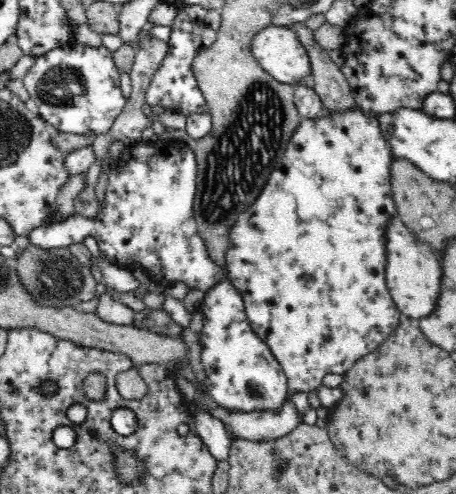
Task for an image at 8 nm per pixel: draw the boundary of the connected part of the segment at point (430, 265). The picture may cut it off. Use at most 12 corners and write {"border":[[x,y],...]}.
{"border":[[395,215],[386,283],[402,313],[436,311],[440,265]]}

